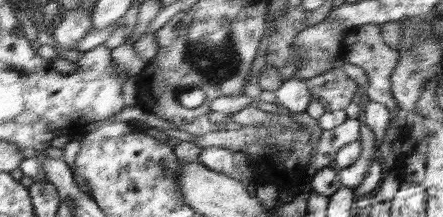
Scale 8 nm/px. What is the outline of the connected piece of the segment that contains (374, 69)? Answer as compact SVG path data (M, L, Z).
M368 24L350 28L346 33L342 52L339 57L341 57L344 62L362 67L368 78L366 93L369 99L385 105L389 109L391 115L397 115L397 111L395 110L397 105L395 104L395 99L391 92L391 75L399 60L399 51L386 45L383 41L380 28L381 26L378 24Z

